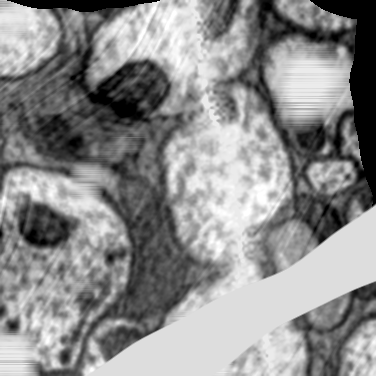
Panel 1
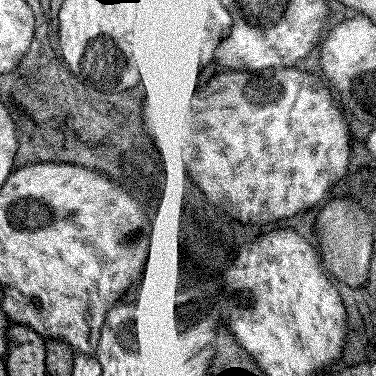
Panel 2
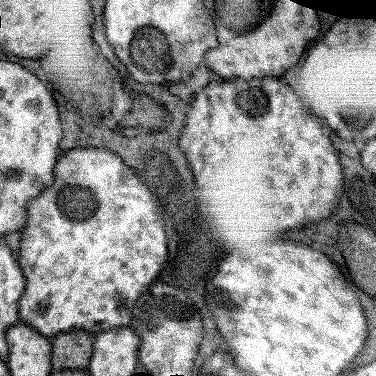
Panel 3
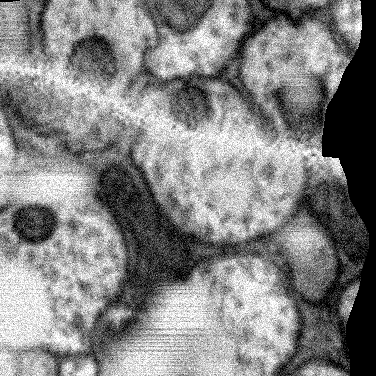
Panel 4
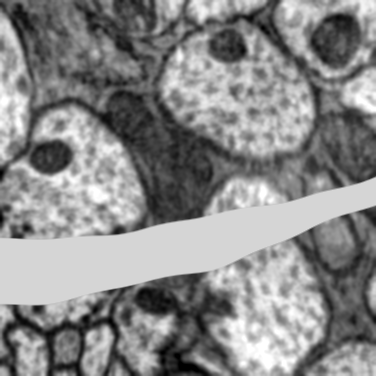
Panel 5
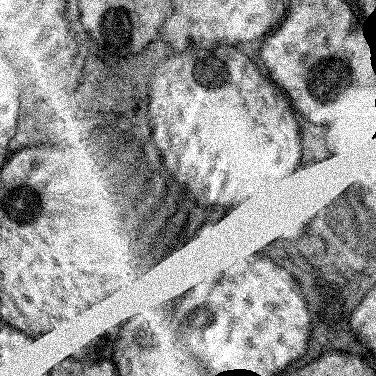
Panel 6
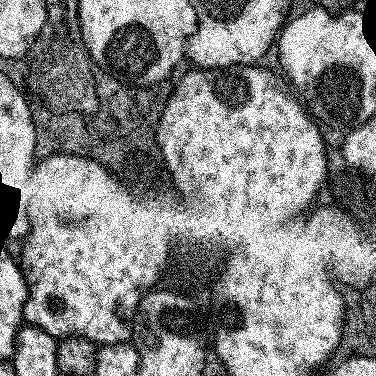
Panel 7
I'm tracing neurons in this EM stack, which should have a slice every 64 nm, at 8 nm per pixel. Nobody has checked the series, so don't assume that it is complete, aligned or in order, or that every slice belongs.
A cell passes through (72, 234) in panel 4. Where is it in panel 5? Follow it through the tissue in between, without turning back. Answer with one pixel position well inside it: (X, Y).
(70, 190)

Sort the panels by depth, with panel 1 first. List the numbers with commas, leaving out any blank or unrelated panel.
1, 2, 7, 4, 3, 5, 6

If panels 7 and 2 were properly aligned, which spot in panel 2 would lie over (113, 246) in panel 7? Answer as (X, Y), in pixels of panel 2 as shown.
(81, 251)

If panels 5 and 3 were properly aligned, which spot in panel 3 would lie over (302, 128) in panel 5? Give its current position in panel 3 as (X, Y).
(326, 193)

